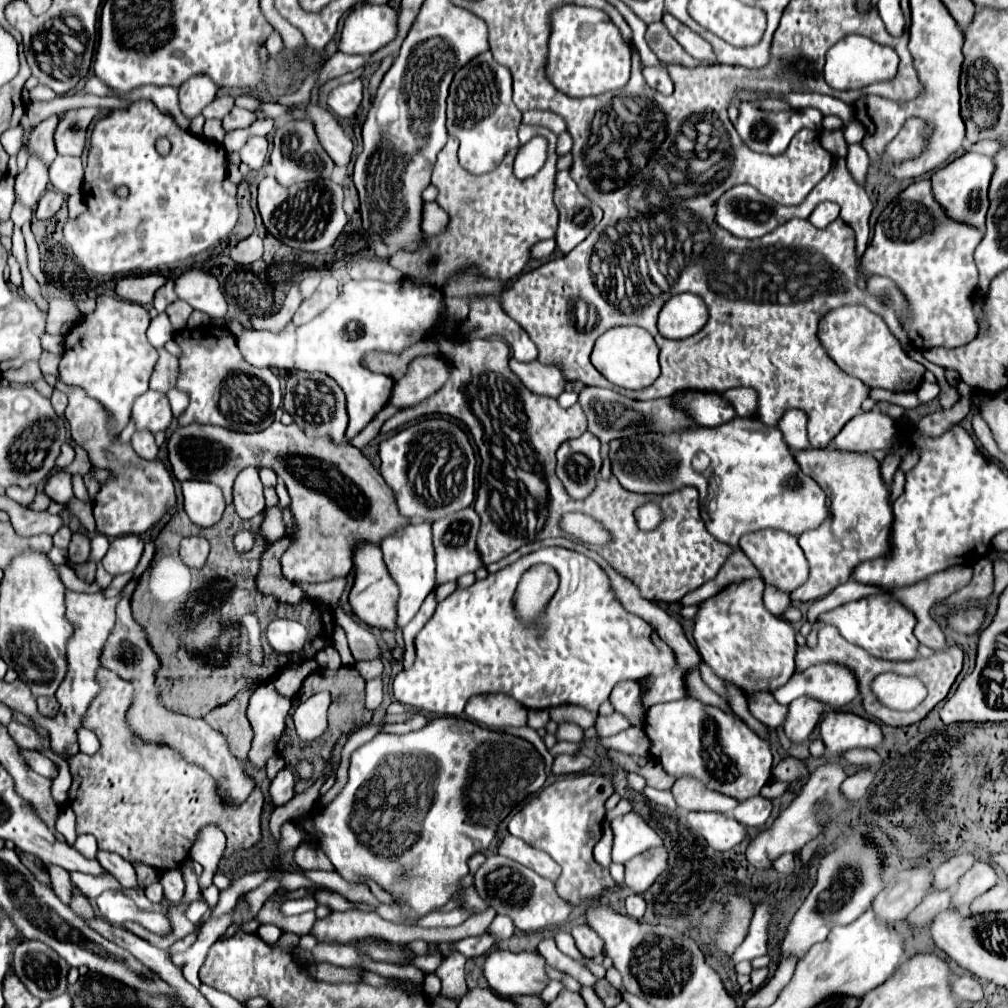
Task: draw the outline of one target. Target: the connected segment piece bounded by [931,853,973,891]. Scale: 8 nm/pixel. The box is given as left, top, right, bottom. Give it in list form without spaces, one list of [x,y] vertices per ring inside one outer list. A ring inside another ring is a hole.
[[[963,853],[963,855],[951,857],[949,861],[945,861],[935,871],[935,879],[933,879],[931,891],[943,891],[947,887],[953,887],[959,881],[959,877],[965,875],[971,867],[973,867],[973,855],[971,853]]]

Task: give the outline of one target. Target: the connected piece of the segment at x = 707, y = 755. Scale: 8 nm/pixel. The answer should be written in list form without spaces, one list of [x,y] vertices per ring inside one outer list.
[[[697,699],[657,703],[647,711],[645,731],[653,743],[651,755],[673,777],[693,775],[707,787],[737,801],[759,795],[761,787],[771,779],[773,757],[769,741],[761,739],[739,717],[719,707],[703,705]]]

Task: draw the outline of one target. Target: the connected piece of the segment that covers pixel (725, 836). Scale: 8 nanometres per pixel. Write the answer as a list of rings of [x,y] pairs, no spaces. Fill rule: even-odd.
[[[687,813],[687,823],[689,823],[689,827],[695,831],[695,833],[699,833],[699,835],[703,835],[705,839],[707,839],[707,843],[713,847],[713,849],[717,849],[717,851],[729,851],[729,849],[733,849],[735,845],[739,845],[743,839],[745,839],[745,827],[739,823],[739,821],[735,821],[735,819],[731,819],[731,817],[727,817],[727,815],[723,815],[723,813]]]

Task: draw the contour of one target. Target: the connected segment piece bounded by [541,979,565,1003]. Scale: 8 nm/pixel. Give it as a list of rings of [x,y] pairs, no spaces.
[[[553,979],[549,985],[547,985],[547,989],[541,993],[541,999],[543,1001],[553,1001],[557,995],[559,995],[559,991],[563,991],[565,989],[565,985],[561,983],[561,981],[557,981],[557,979]]]

